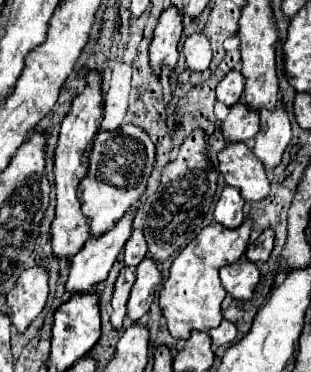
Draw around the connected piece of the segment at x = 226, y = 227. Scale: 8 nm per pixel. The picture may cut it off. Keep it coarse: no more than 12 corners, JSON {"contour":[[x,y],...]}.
{"contour":[[240,190],[172,262],[160,308],[174,338],[222,322],[218,272],[250,242]]}

